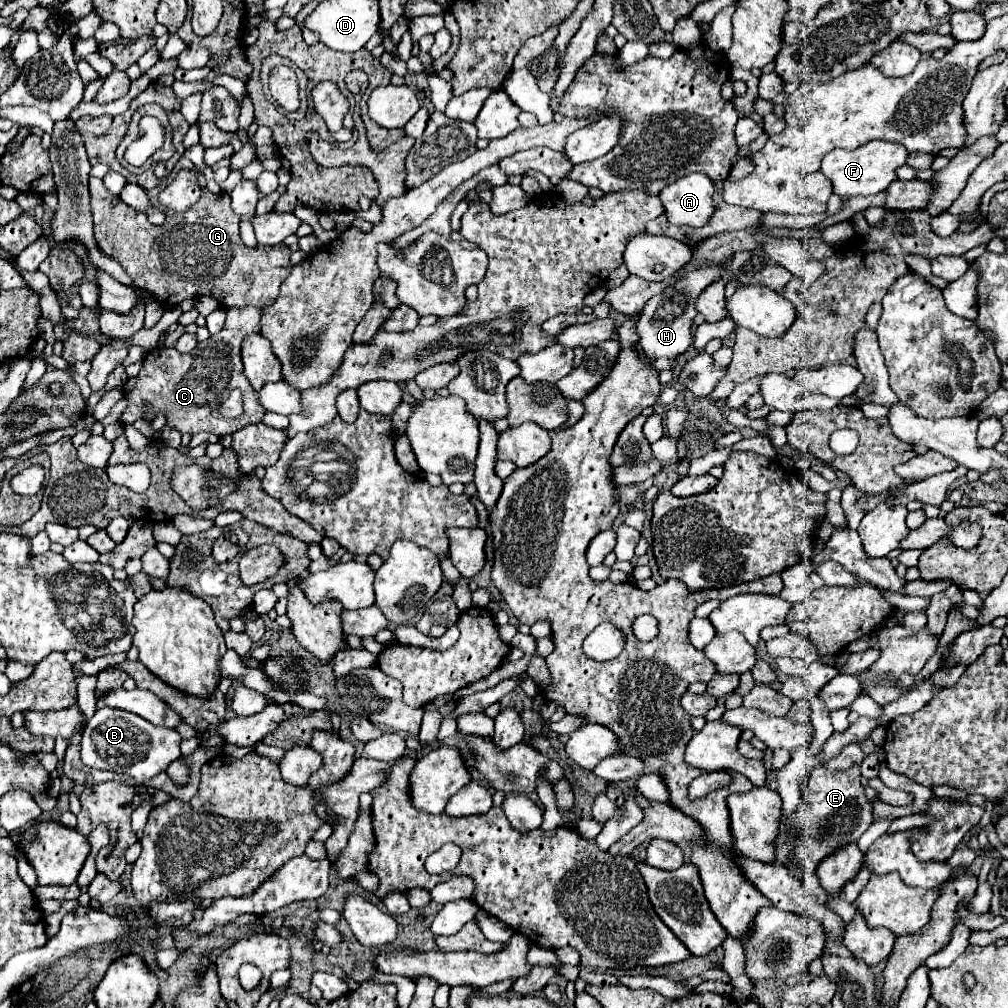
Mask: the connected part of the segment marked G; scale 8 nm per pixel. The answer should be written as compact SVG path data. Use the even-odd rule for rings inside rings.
M185 157L179 161L181 169L197 171L203 195L185 213L173 213L163 209L169 219L175 217L175 225L169 223L157 227L147 221L145 215L135 213L117 195L111 195L101 179L89 179L91 213L95 223L95 241L99 249L121 263L133 283L149 291L163 307L179 305L183 299L195 299L209 295L219 301L223 309L234 307L267 307L275 303L283 279L291 273L289 247L247 247L239 237L239 217L231 213L229 195L213 195L205 187L203 173Z

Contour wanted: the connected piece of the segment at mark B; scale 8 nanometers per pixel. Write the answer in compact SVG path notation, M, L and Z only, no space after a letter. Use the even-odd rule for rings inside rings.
M103 707L95 711L95 715L89 719L83 731L81 759L87 767L107 769L113 773L127 773L139 783L143 783L165 771L169 763L181 757L179 743L181 735L175 729L159 729L133 713Z

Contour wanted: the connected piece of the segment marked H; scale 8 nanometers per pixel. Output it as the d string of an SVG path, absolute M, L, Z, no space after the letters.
M723 265L697 267L689 273L685 273L683 277L679 277L673 285L669 285L669 289L663 289L663 293L657 293L655 297L651 297L647 301L647 305L643 307L643 311L639 315L639 321L637 321L637 331L639 331L639 337L641 337L639 347L645 351L645 355L677 359L681 353L687 351L687 347L693 343L691 323L697 315L695 301L703 293L705 287L719 281L723 275L725 275Z

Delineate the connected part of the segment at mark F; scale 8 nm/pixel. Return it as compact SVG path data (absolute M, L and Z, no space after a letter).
M871 141L853 151L845 151L845 149L829 151L823 157L821 171L825 177L831 179L833 193L837 193L839 197L877 195L877 193L885 191L897 179L895 171L897 171L897 167L905 165L905 159L907 159L907 149L903 145L887 143L887 141Z

